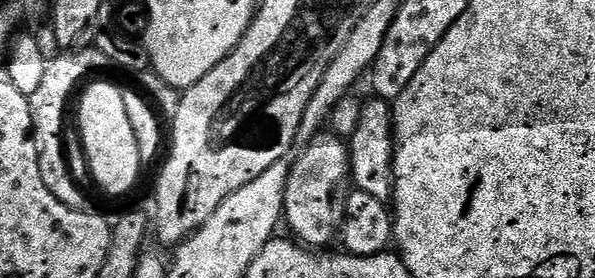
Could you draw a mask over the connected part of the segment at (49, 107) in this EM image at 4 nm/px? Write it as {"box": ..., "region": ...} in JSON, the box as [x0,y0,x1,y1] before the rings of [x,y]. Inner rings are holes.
{"box":[29,48,111,212],"region":[[[82,48],[62,51],[55,61],[51,60],[44,71],[44,79],[41,80],[40,87],[37,87],[35,93],[29,98],[32,123],[34,124],[34,140],[38,142],[40,176],[44,179],[44,187],[48,187],[48,191],[52,191],[52,195],[60,205],[70,207],[72,211],[87,212],[86,197],[82,194],[81,187],[74,182],[74,177],[70,174],[70,165],[66,162],[66,153],[62,150],[62,128],[66,125],[66,104],[69,103],[70,96],[72,96],[72,101],[79,86],[91,75],[94,75],[89,75],[89,73],[94,73],[97,69],[109,70],[111,63],[108,55],[104,55],[98,48]]]}

